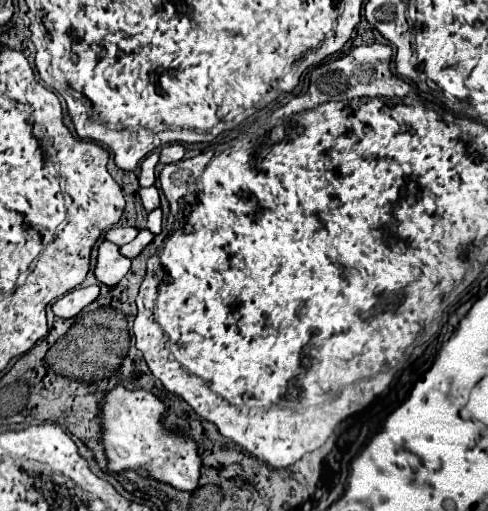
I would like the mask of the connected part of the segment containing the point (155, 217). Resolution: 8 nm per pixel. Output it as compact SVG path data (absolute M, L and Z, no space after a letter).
M157 208L157 210L153 210L153 212L149 212L149 216L147 216L147 230L149 232L153 232L153 236L157 236L159 232L161 232L161 220L163 220L163 214L161 214L161 210Z

